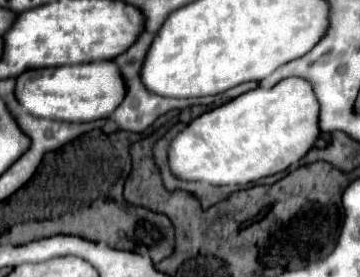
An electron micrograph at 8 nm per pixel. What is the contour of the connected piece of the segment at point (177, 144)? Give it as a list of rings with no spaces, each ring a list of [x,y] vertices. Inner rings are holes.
[[[284,78],[274,88],[250,90],[192,120],[168,146],[174,178],[210,186],[246,186],[298,162],[318,138],[318,100],[302,78]]]

